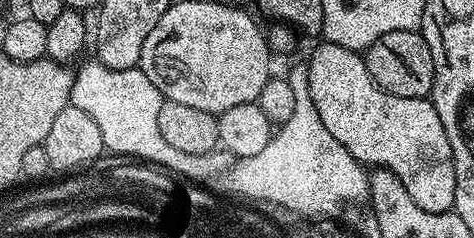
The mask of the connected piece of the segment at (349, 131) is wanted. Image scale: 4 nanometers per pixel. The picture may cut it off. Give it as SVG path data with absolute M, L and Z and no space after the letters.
M321 43L305 66L308 89L316 103L316 115L363 167L390 169L404 183L404 191L424 211L449 213L456 195L456 171L452 147L436 115L434 102L424 98L404 99L381 89L372 79L361 52Z

